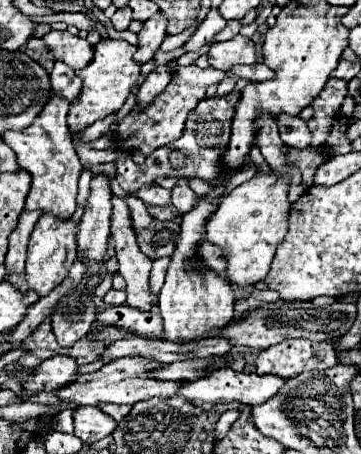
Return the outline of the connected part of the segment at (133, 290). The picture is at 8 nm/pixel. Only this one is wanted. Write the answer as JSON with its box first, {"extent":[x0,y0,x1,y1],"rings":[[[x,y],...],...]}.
{"extent":[111,195,157,311],"rings":[[[117,195],[111,197],[111,203],[113,203],[111,243],[113,243],[113,249],[115,249],[117,261],[119,261],[119,273],[127,281],[127,289],[125,289],[127,291],[127,305],[135,307],[135,309],[141,309],[141,311],[149,311],[157,303],[157,299],[149,291],[149,271],[151,271],[151,263],[153,261],[145,253],[141,253],[141,249],[137,245],[137,237],[135,237],[135,231],[133,231],[131,213],[129,213],[127,203],[121,197],[117,197]]]}

